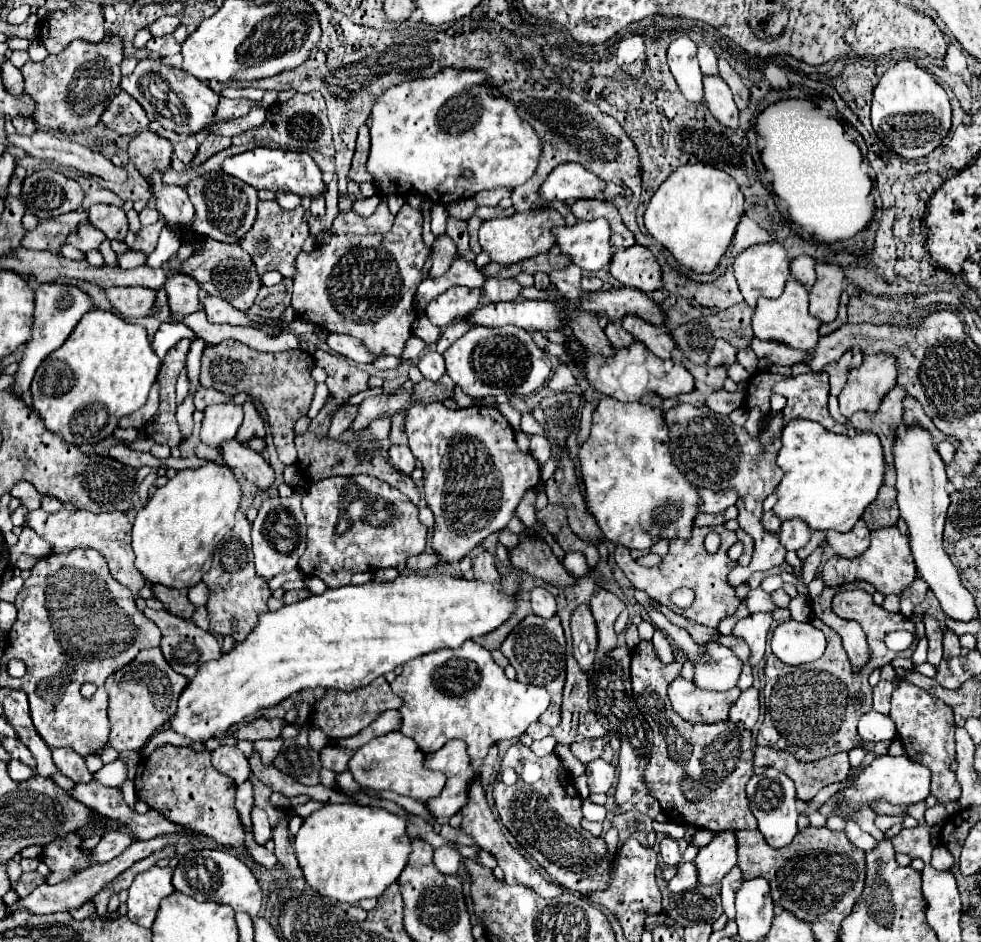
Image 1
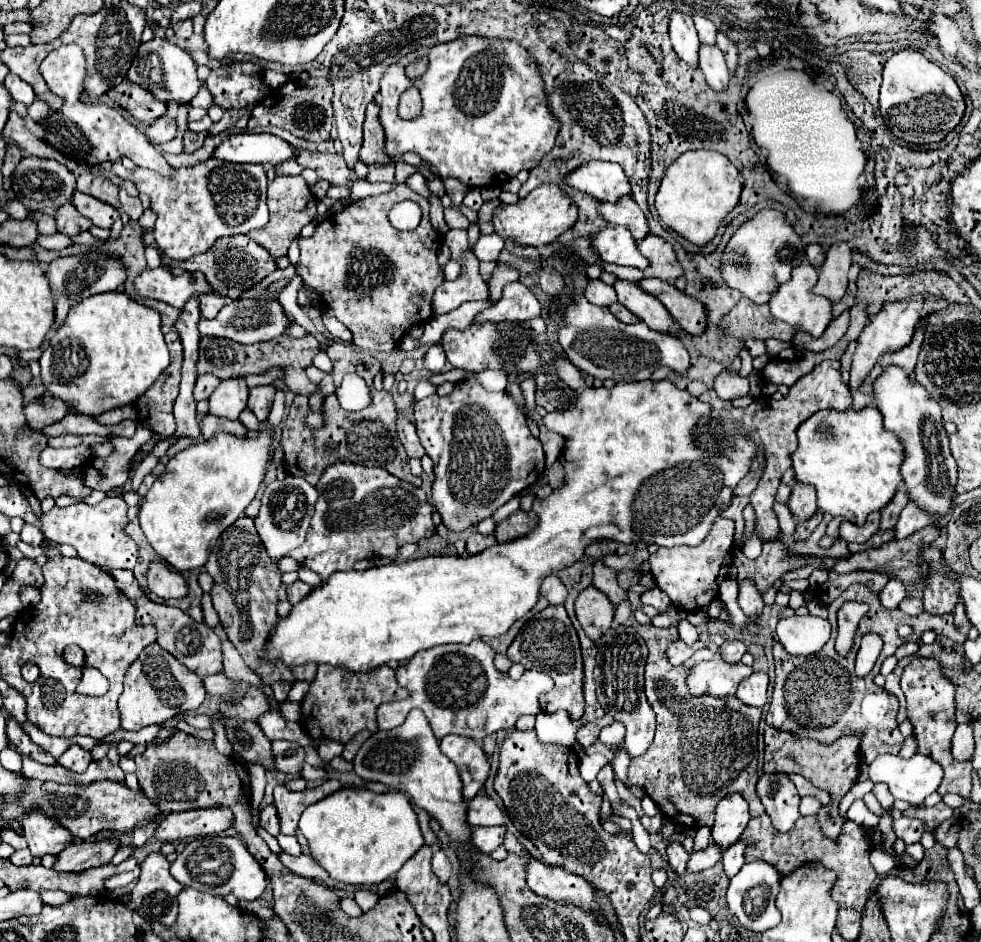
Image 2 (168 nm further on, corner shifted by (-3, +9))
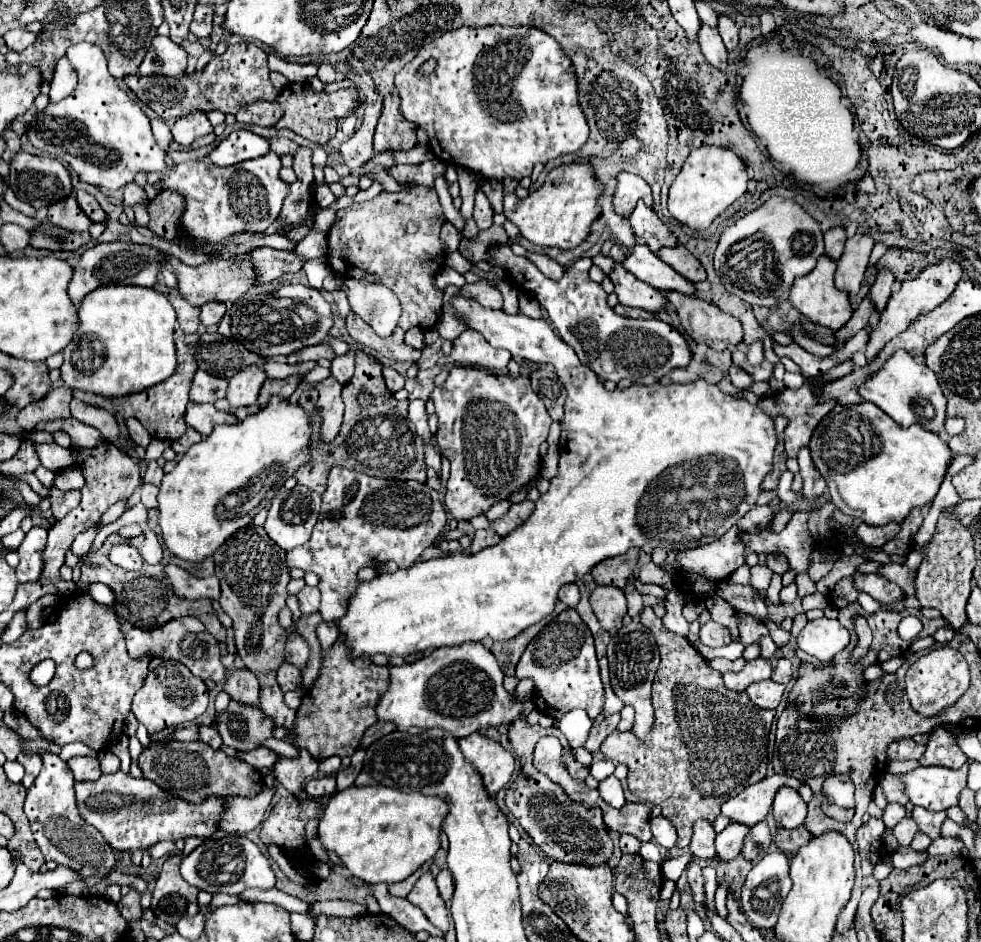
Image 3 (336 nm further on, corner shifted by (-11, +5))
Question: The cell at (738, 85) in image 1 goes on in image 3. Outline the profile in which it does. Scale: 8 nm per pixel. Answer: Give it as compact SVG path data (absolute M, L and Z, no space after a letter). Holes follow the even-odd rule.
M719 16L719 26L717 26L717 30L719 30L719 34L721 34L727 50L729 50L729 52L737 50L737 46L739 46L739 28L735 26L735 22L733 22L731 18Z

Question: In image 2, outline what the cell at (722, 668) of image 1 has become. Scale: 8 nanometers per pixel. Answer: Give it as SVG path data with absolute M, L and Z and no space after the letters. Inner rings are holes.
M729 640L729 642L725 642L723 648L721 648L721 656L723 656L723 660L729 660L729 662L737 662L737 660L741 660L745 652L747 652L747 648L745 648L745 644L739 642L739 640Z

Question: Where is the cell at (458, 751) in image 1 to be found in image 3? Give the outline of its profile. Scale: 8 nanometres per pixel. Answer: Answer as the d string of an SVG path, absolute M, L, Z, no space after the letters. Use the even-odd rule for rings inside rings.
M475 732L461 738L459 748L465 760L479 770L485 790L489 794L497 794L509 782L515 768L515 760L511 752L501 748L501 744L483 736L481 732Z

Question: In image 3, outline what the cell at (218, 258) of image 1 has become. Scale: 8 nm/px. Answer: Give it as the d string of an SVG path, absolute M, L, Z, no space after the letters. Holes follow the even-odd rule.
M269 246L247 250L249 260L253 260L253 268L257 268L257 284L267 284L287 272L299 272L303 268L303 260L295 256L291 250L275 250Z

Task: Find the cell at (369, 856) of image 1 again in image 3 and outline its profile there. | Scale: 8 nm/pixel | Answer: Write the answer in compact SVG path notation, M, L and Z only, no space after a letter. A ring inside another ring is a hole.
M351 786L343 792L337 792L319 822L317 836L327 850L333 850L351 876L361 878L367 884L395 884L411 876L419 866L435 856L439 850L439 830L441 820L447 816L447 804L439 796L425 794L405 794L387 786Z

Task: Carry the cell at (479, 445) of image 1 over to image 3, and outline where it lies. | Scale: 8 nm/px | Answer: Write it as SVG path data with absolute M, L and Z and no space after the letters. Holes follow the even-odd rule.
M455 366L447 382L431 392L431 400L435 402L435 414L439 416L437 444L441 456L451 462L451 476L447 480L445 492L445 508L457 522L485 514L493 504L507 500L515 490L525 488L541 474L543 464L539 446L547 440L549 426L553 420L543 400L531 390L531 382L527 376L493 376L485 370Z

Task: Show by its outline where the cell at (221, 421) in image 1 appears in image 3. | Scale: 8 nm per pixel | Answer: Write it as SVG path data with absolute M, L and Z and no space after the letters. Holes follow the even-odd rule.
M249 366L243 372L237 372L229 380L229 388L227 388L227 396L225 396L231 404L231 410L255 404L263 382L265 382L265 372L261 366Z

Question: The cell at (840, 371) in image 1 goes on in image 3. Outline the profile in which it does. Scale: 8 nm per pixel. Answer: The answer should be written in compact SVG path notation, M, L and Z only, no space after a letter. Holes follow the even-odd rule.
M883 270L883 272L877 274L877 280L869 290L869 300L873 300L873 306L875 306L877 314L881 314L885 310L893 284L895 284L895 280L893 280L893 274L889 270Z

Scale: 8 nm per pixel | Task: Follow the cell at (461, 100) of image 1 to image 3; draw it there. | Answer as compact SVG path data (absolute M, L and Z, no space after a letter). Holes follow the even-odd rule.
M463 26L445 32L441 38L423 46L419 54L403 66L395 76L395 88L401 98L401 114L427 134L435 156L443 162L469 168L487 180L521 180L531 176L537 162L545 164L557 156L575 152L589 136L589 126L579 108L577 80L569 58L549 34L533 26ZM427 58L435 58L437 68L429 76L421 78L417 68Z

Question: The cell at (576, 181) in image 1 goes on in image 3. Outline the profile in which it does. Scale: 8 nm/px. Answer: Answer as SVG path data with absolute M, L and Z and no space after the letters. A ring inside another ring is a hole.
M619 172L617 174L617 188L613 194L613 208L619 216L629 216L635 208L635 202L643 200L647 206L653 206L651 188L645 184L641 176Z

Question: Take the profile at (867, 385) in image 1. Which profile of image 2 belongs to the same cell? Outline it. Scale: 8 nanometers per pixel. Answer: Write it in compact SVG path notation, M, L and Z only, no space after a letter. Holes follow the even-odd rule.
M913 294L913 296L905 298L905 300L891 300L869 320L869 324L863 328L861 336L857 338L849 388L857 388L865 380L865 376L869 374L869 370L873 368L873 364L877 362L877 358L881 354L885 354L887 350L895 352L897 348L903 348L905 344L909 344L909 340L911 340L911 336L915 332L915 326L921 320L923 304L925 304L925 294Z

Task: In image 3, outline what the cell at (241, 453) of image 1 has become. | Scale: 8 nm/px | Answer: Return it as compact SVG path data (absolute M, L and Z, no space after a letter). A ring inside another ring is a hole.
M193 404L185 412L185 422L203 436L209 436L217 424L237 424L239 420L233 412L215 410L213 404Z

